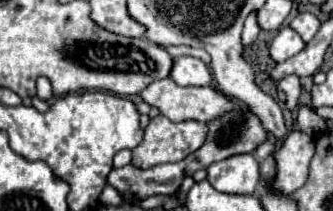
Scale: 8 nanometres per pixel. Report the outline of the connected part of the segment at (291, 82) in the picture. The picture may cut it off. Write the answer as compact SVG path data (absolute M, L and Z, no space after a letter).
M287 76L279 82L277 86L279 90L283 90L287 94L287 102L285 106L289 110L295 110L297 108L297 102L299 102L299 94L301 94L301 86L299 86L299 76Z

